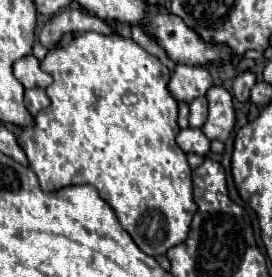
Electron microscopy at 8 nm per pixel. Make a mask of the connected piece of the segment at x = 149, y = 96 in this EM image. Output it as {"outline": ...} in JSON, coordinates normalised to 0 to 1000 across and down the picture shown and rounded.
{"outline":[[[316,119],[235,134],[228,162],[228,177],[184,184],[154,220],[154,249],[199,285],[169,321],[191,379],[125,422],[132,458],[81,473],[66,523],[140,632],[154,690],[213,697],[265,668],[346,668],[529,913],[566,928],[610,921],[618,899],[684,870],[706,783],[728,755],[706,704],[706,610],[684,581],[684,552],[647,516],[662,458],[647,444],[654,379],[618,329],[625,256],[485,141],[441,126],[390,134]]]}

